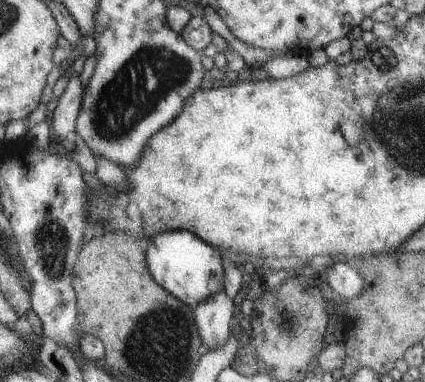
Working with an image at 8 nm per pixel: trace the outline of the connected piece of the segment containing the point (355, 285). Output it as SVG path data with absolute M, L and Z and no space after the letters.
M349 263L329 264L325 269L326 280L342 298L360 297L366 289L365 279L359 269Z

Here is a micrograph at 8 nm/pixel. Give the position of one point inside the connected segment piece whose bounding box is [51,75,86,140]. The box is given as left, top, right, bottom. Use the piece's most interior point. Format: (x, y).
(65, 115)

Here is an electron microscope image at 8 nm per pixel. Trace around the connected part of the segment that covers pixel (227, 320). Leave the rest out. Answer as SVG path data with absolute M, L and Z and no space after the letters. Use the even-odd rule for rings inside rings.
M223 291L195 309L203 352L216 351L225 346L232 336L234 315L237 313L233 300Z

